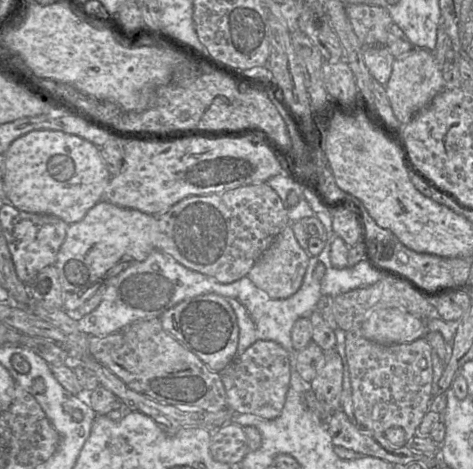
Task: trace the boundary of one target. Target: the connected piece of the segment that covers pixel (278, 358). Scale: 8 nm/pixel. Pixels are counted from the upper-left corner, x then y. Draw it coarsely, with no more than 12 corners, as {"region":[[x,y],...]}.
{"region":[[257,340],[219,374],[233,413],[281,414],[288,352]]}

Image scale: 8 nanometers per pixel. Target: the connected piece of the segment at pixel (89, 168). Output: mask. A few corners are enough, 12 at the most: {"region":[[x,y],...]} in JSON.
{"region":[[34,130],[2,178],[18,210],[79,222],[111,175],[100,148]]}

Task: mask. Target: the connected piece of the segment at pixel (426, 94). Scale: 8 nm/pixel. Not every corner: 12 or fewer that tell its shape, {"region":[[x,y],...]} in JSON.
{"region":[[431,51],[395,58],[384,87],[405,125],[444,89]]}

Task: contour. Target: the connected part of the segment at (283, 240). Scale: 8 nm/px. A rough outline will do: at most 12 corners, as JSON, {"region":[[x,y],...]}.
{"region":[[290,223],[247,276],[271,298],[301,287],[309,257]]}

